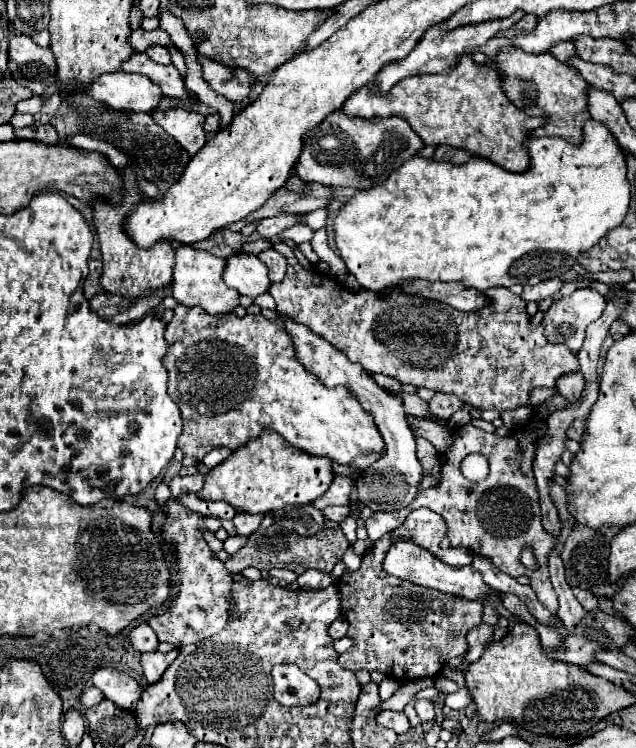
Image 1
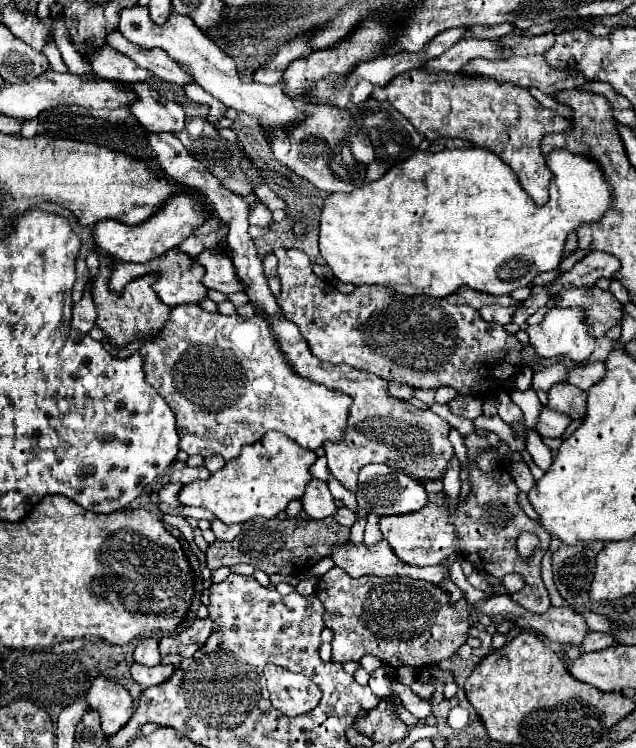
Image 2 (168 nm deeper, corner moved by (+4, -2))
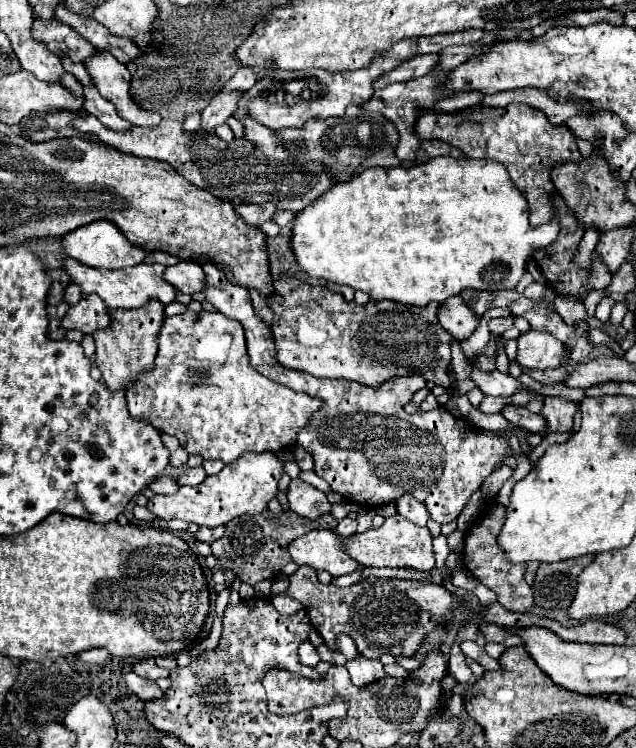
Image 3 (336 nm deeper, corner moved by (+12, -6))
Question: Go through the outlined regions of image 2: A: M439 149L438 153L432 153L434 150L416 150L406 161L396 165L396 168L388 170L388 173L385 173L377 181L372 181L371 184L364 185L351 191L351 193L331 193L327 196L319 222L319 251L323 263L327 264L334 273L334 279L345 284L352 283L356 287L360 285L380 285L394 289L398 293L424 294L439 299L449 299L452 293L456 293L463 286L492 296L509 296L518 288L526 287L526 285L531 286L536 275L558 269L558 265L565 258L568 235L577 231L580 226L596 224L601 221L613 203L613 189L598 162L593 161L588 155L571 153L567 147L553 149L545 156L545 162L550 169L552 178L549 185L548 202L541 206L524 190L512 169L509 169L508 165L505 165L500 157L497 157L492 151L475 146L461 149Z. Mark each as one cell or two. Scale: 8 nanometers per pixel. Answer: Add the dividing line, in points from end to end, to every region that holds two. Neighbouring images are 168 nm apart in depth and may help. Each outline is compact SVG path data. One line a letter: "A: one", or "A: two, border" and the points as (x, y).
A: one

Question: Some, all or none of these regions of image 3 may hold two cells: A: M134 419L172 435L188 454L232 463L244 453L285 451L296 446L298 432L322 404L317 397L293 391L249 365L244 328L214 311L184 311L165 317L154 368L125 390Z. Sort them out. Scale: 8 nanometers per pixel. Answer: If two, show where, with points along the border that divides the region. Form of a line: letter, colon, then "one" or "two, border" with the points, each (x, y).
A: one

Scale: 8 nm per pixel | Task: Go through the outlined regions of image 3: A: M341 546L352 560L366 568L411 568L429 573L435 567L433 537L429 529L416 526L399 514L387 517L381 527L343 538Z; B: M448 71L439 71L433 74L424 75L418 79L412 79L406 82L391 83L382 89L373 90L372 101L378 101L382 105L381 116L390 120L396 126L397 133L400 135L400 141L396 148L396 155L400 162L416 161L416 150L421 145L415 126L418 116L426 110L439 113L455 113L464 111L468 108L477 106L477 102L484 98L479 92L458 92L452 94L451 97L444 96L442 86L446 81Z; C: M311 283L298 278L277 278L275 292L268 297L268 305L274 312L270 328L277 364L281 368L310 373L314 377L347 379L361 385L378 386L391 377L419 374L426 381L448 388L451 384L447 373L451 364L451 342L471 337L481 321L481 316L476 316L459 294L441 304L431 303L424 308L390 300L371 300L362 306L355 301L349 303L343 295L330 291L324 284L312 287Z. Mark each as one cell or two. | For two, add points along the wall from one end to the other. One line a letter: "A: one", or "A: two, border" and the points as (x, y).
A: one
B: one
C: two, border (440, 304), (436, 309), (436, 322), (453, 339)

